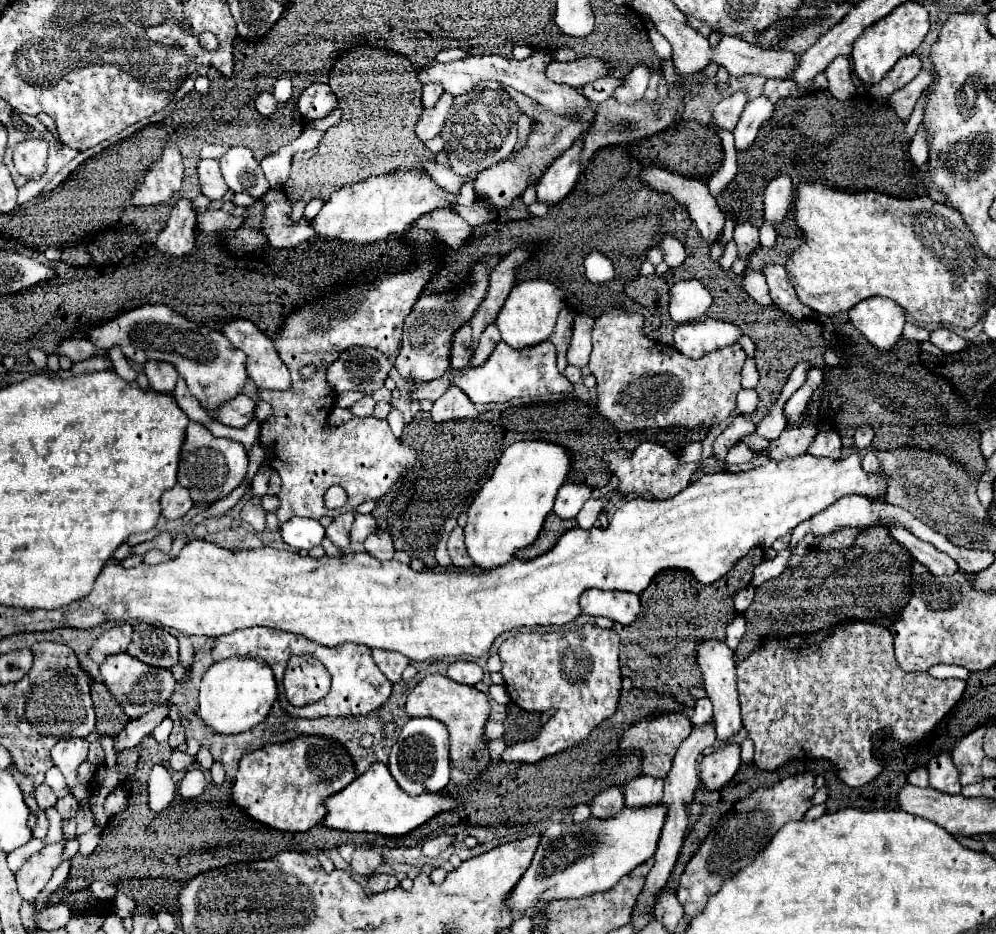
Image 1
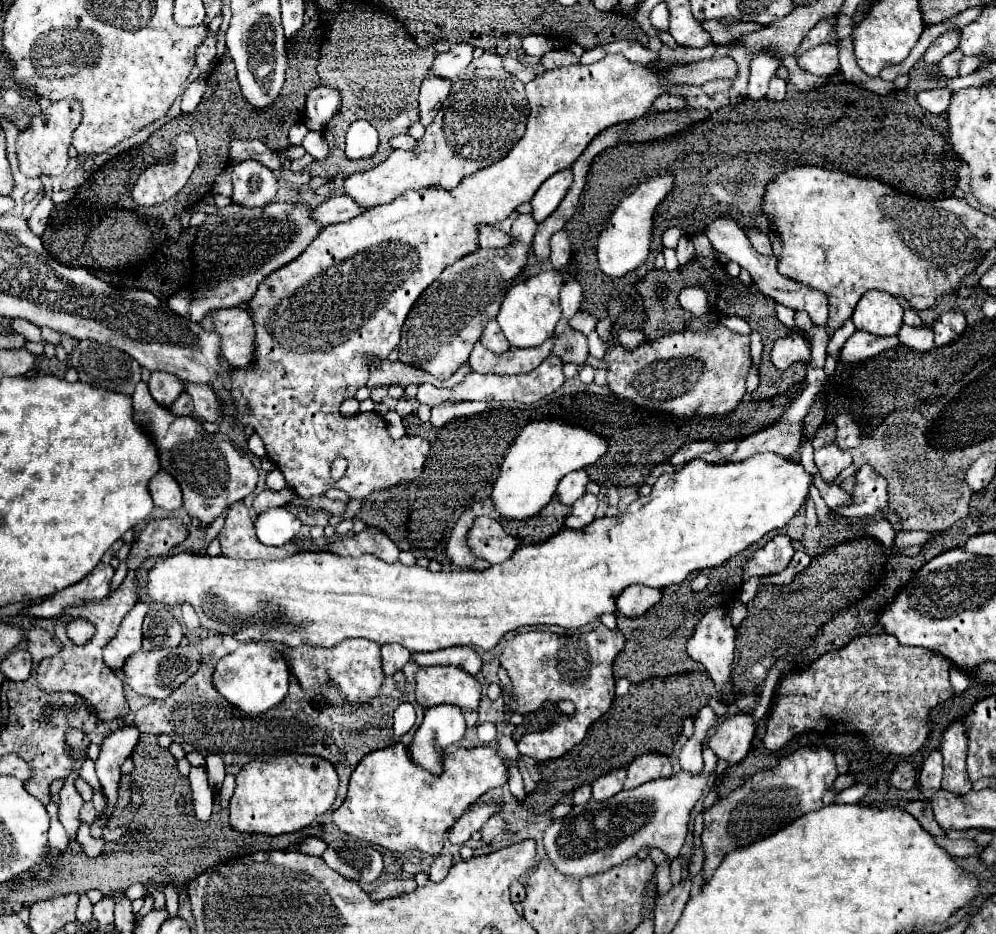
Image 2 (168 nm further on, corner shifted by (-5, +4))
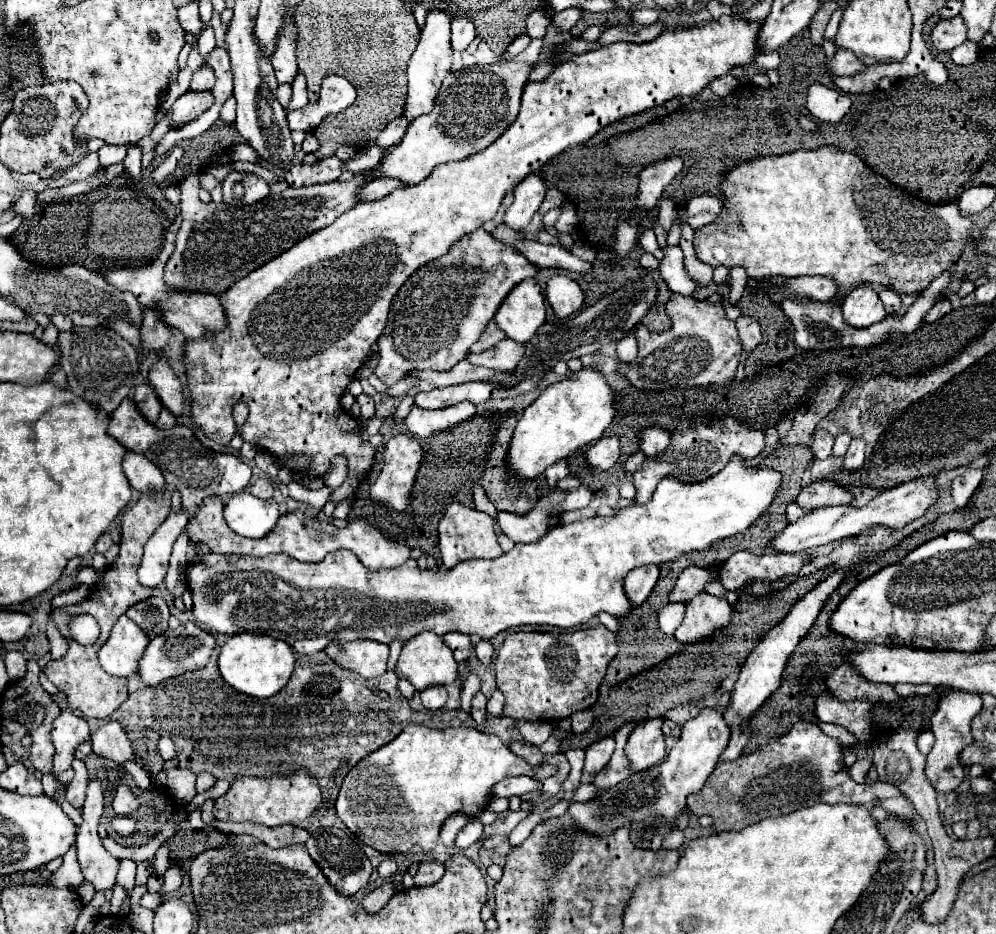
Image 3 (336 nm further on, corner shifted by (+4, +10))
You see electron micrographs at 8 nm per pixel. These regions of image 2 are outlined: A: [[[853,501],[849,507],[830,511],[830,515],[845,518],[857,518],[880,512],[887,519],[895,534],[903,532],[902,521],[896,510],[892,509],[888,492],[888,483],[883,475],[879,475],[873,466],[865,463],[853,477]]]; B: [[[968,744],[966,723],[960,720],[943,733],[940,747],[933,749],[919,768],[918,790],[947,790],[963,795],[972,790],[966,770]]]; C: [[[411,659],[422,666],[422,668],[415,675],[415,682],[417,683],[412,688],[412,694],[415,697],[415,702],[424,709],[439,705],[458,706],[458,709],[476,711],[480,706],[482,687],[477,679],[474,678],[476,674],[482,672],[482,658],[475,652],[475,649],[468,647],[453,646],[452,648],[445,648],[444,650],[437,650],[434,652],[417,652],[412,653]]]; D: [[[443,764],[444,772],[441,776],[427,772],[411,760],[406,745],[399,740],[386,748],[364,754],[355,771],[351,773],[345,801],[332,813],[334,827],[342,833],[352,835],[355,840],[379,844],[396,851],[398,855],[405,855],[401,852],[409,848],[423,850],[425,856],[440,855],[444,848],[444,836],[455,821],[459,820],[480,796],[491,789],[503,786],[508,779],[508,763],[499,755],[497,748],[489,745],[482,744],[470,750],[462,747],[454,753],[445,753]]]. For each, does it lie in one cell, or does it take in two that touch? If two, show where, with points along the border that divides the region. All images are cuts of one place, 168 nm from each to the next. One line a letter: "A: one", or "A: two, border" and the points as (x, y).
A: one
B: two, border (939, 748), (942, 757), (940, 788)
C: two, border (422, 667), (426, 665), (455, 665), (474, 676)
D: one

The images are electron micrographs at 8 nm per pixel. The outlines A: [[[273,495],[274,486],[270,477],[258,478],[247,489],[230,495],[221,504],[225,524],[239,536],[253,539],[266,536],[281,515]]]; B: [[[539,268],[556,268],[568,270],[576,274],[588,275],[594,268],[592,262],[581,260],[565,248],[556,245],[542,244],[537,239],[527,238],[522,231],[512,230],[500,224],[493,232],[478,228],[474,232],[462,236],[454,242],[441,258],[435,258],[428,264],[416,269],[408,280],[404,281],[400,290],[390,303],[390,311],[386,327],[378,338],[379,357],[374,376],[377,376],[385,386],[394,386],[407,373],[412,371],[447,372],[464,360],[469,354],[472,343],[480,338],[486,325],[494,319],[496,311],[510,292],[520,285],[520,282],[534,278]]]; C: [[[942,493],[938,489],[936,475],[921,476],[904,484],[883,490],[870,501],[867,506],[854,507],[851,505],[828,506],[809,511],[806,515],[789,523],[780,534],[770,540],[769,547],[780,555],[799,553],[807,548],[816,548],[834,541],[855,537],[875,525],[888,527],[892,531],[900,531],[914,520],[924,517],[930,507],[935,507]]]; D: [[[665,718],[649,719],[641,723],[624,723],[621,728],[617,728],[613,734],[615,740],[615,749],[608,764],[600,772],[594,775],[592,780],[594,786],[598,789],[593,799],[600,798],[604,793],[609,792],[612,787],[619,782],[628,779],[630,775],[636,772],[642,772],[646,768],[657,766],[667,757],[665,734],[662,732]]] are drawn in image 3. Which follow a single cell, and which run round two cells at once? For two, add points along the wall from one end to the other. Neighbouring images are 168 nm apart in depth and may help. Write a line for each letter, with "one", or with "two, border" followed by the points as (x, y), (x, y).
A: two, border (248, 488), (252, 494), (261, 499), (271, 499)
B: two, border (490, 234), (500, 242), (515, 247), (538, 268)
C: one
D: two, border (638, 723), (629, 733), (624, 746), (625, 755), (630, 762), (632, 773)

